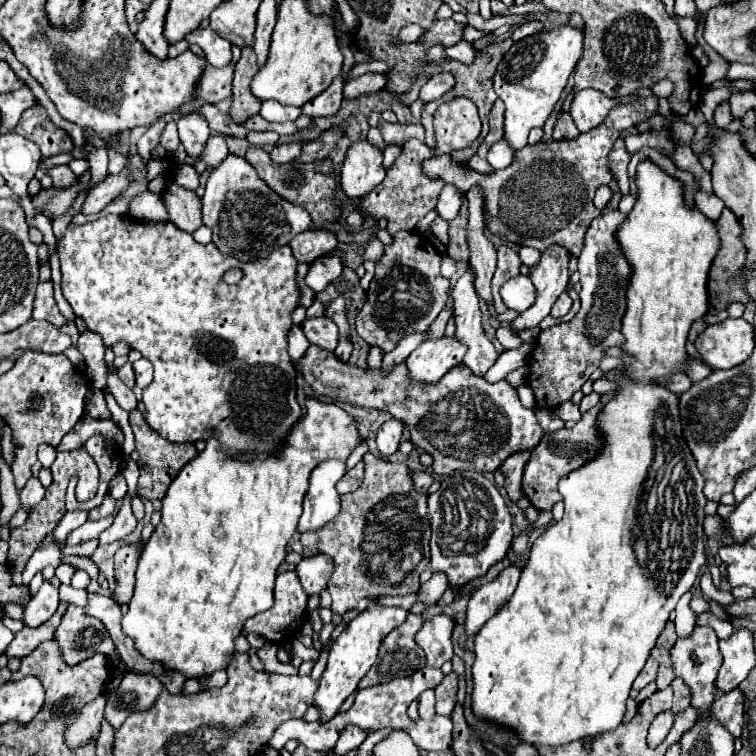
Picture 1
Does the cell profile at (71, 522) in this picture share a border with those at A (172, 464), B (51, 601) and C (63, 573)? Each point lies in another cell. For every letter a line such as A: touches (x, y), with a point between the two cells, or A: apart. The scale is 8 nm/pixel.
A: apart
B: apart
C: apart

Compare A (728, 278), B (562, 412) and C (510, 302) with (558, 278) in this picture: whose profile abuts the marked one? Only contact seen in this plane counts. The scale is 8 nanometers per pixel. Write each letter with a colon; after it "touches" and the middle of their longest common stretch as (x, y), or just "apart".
A: apart
B: apart
C: touches (535, 295)

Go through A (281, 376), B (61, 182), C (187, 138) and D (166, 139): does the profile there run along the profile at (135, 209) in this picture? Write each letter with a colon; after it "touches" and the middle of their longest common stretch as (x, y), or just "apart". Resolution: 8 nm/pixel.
A: touches (146, 219)
B: apart
C: apart
D: apart

